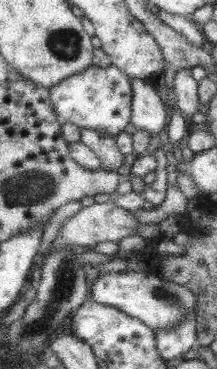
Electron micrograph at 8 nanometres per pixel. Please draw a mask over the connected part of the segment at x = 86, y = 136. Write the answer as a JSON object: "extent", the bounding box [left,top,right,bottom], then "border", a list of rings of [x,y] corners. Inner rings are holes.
{"extent":[80,129,122,171],"border":[[[81,129],[80,139],[100,158],[100,168],[106,171],[120,167],[122,163],[122,152],[118,149],[115,138],[93,129]]]}

